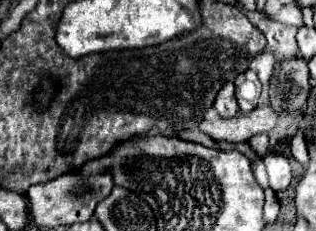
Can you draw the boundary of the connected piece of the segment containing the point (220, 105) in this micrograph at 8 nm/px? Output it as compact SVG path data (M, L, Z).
M226 83L220 91L218 97L214 101L214 109L222 115L222 117L232 117L238 111L238 103L234 97L234 83Z

